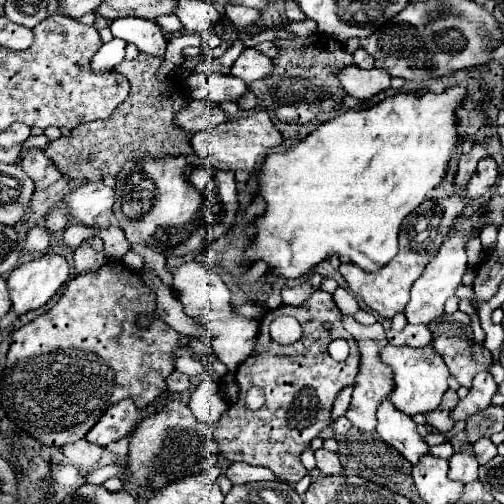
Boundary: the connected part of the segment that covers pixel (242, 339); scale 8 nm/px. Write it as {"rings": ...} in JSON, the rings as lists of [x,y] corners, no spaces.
{"rings":[[[188,262],[180,266],[174,274],[174,296],[182,302],[184,312],[194,318],[196,322],[204,324],[206,330],[212,334],[212,350],[218,356],[220,362],[228,366],[230,372],[236,372],[236,368],[252,354],[254,344],[258,340],[260,322],[256,318],[248,318],[236,312],[234,304],[230,302],[230,290],[222,282],[218,274],[204,268],[198,262]]]}

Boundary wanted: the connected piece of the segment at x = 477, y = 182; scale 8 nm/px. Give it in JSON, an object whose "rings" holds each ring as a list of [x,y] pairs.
{"rings":[[[482,158],[478,162],[478,168],[474,172],[474,176],[470,178],[468,186],[466,186],[466,194],[472,198],[480,198],[486,192],[490,192],[490,188],[496,184],[498,180],[498,166],[494,158]]]}

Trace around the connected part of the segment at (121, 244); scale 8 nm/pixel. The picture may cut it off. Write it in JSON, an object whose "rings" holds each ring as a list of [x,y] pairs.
{"rings":[[[116,226],[100,230],[100,238],[104,240],[104,254],[106,254],[106,258],[120,260],[130,250],[128,240],[124,238],[124,232],[120,228],[116,228]]]}

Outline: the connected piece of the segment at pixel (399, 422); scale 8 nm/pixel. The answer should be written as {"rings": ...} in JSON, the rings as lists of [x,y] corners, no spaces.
{"rings":[[[388,398],[382,400],[378,408],[376,432],[384,442],[392,444],[412,464],[416,464],[418,458],[428,452],[428,446],[422,440],[422,436],[416,432],[416,424],[412,422],[412,418],[404,416],[404,412],[394,410]]]}

